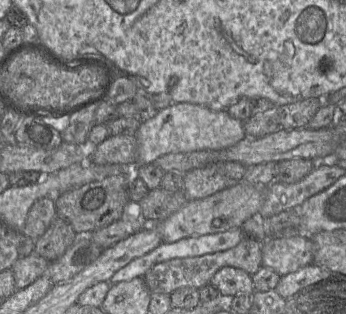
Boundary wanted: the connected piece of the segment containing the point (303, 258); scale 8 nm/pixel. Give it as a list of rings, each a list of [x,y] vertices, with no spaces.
[[[304,233],[269,237],[262,243],[262,267],[271,268],[281,277],[312,264],[313,259],[312,236]]]

